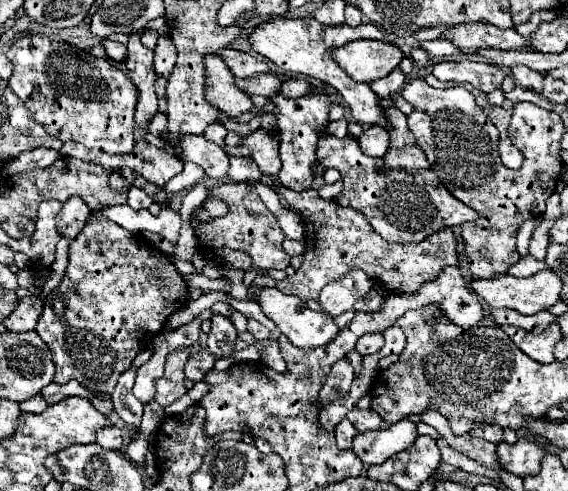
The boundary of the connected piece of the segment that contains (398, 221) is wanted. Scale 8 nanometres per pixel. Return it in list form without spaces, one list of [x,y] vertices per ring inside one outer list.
[[[320,136],[316,154],[324,168],[336,168],[342,174],[344,190],[336,196],[336,200],[342,206],[360,210],[368,218],[372,228],[388,242],[422,242],[442,226],[462,226],[464,222],[478,218],[476,210],[454,198],[432,170],[420,170],[414,174],[404,170],[380,172],[382,158],[362,154],[358,142],[348,136]]]

